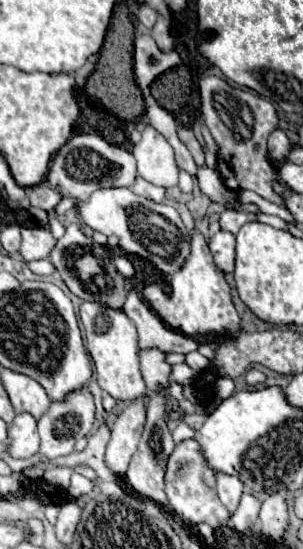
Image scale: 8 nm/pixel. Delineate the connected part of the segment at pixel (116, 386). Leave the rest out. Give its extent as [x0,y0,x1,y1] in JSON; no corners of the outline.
[80,301,148,401]

